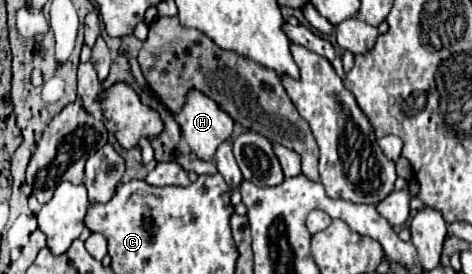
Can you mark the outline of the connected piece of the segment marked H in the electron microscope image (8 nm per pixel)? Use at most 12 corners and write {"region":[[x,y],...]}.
{"region":[[196,88],[176,114],[182,140],[214,160],[234,120]]}

